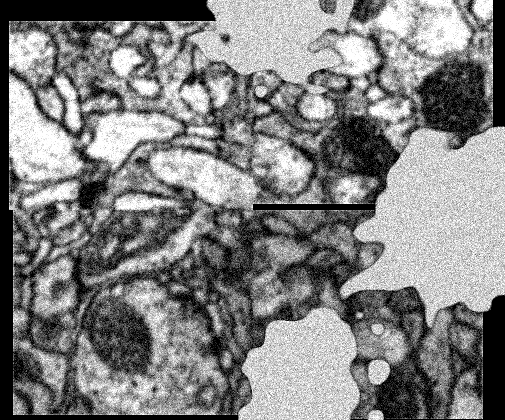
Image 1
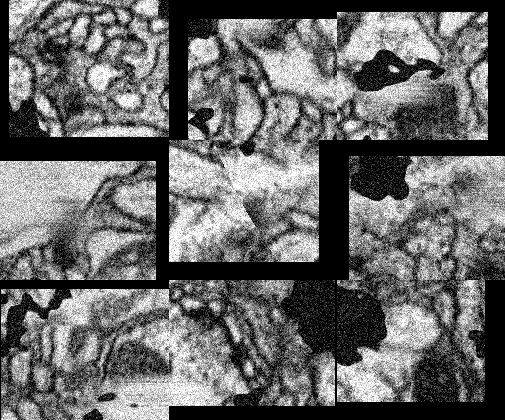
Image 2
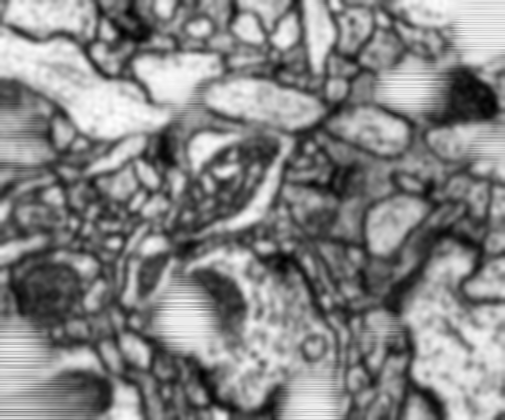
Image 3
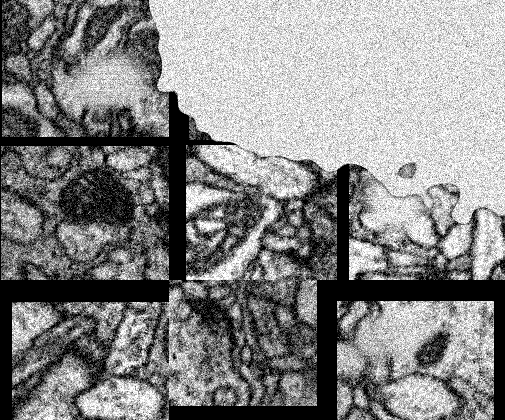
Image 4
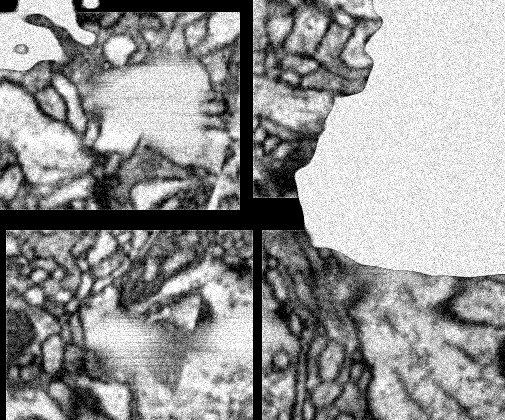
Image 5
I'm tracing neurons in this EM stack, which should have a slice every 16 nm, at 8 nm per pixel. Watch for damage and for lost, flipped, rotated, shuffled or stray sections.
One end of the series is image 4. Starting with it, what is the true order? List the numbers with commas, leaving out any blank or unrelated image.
4, 3, 2, 1, 5

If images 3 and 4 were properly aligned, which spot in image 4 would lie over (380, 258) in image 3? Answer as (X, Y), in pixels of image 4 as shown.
(306, 322)

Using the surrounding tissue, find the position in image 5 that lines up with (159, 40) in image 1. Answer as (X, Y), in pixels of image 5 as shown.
(150, 24)

